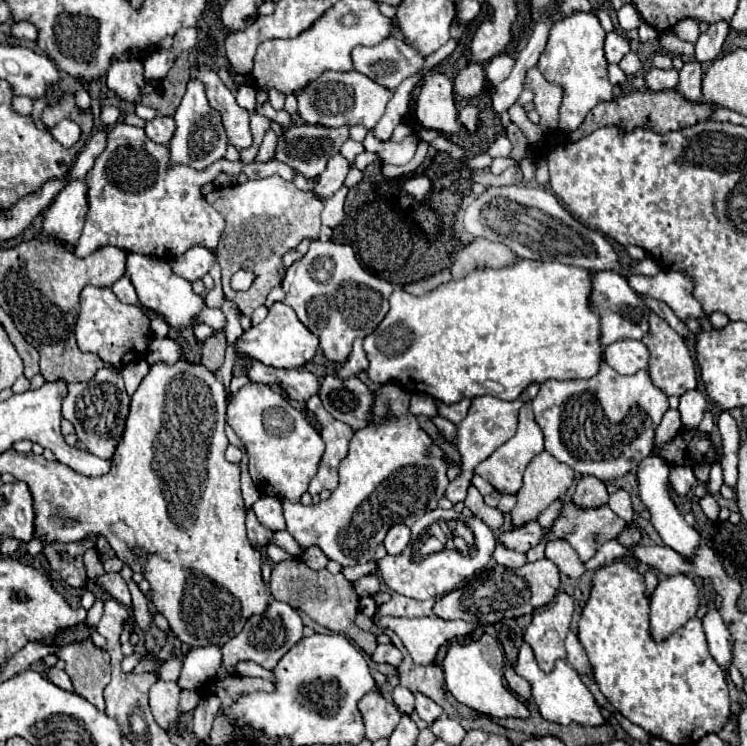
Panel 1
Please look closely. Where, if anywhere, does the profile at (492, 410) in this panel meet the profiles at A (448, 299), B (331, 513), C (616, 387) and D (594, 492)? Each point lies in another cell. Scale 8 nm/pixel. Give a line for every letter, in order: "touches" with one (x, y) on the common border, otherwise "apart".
A: touches (501, 398)
B: touches (447, 488)
C: touches (537, 392)
D: apart

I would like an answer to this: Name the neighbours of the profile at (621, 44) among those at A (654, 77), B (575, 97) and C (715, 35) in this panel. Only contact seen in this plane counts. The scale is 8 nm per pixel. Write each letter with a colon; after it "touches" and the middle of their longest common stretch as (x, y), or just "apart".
A: apart
B: touches (603, 49)
C: apart

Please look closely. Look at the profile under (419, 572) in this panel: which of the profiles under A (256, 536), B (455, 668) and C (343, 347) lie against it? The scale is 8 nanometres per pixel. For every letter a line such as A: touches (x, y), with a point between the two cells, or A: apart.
A: apart
B: apart
C: apart

